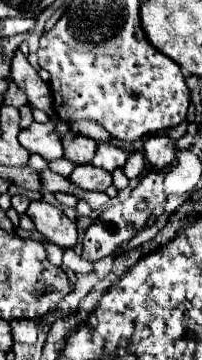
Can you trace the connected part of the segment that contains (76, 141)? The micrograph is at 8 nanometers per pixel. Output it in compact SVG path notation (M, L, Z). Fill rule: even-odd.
M69 131L63 137L63 147L65 147L65 157L75 159L75 163L91 163L97 151L97 143L81 133Z

